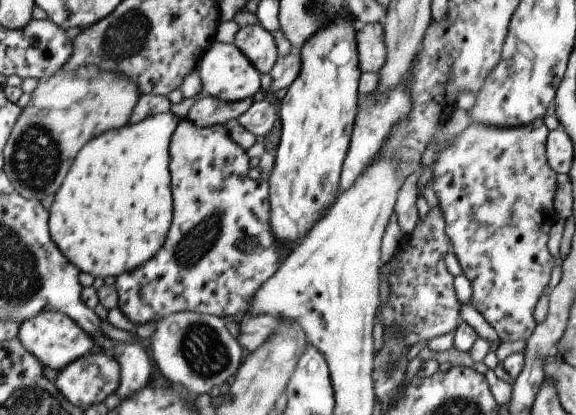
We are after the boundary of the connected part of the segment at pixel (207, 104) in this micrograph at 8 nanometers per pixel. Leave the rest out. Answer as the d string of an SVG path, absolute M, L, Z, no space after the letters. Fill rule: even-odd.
M206 96L196 100L185 115L192 123L200 127L223 125L231 119L236 119L252 102L254 98L246 98L237 102L224 102Z

